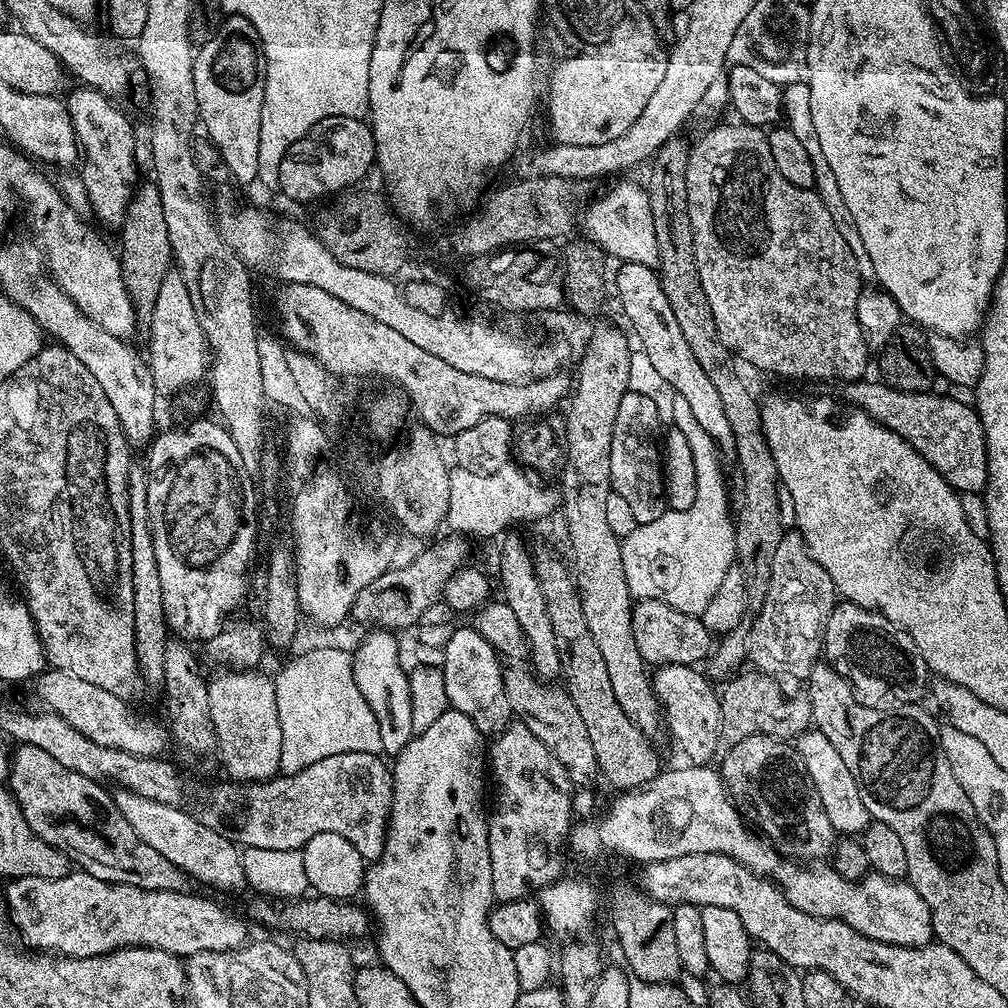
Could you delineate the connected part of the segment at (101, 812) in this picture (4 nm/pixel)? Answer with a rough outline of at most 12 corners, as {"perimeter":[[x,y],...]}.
{"perimeter":[[20,744],[30,830],[94,878],[187,892],[101,781]]}

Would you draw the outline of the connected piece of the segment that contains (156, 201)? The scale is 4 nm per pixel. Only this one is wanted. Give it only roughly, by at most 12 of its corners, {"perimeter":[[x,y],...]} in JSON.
{"perimeter":[[155,182],[132,193],[120,269],[137,321],[151,321],[174,264]]}

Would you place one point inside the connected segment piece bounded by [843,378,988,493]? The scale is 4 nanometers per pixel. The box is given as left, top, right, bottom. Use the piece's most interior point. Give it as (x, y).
(949, 434)

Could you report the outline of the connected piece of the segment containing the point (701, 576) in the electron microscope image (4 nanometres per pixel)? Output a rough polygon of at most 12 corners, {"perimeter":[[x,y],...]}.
{"perimeter":[[686,398],[698,498],[623,537],[637,601],[699,616],[737,563],[722,453]]}

